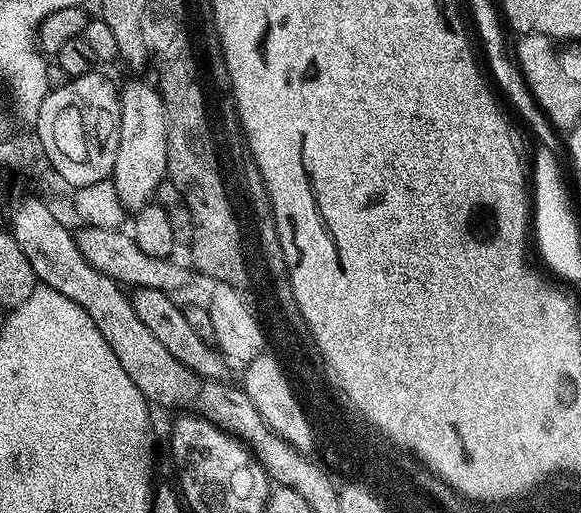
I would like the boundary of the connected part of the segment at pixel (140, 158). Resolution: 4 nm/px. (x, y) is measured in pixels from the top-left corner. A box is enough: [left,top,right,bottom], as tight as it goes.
[110,81,169,211]

